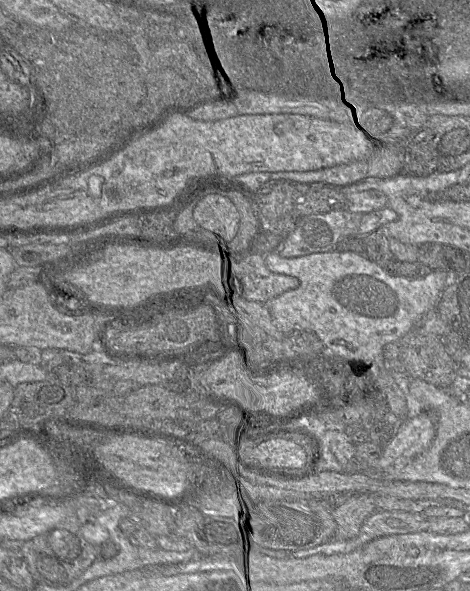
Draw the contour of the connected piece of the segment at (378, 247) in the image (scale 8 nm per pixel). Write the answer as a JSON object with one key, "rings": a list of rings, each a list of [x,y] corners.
{"rings":[[[381,229],[362,236],[361,239],[364,243],[365,257],[390,274],[407,278],[420,278],[430,273],[430,268],[419,261],[399,260],[390,250],[389,237]]]}

